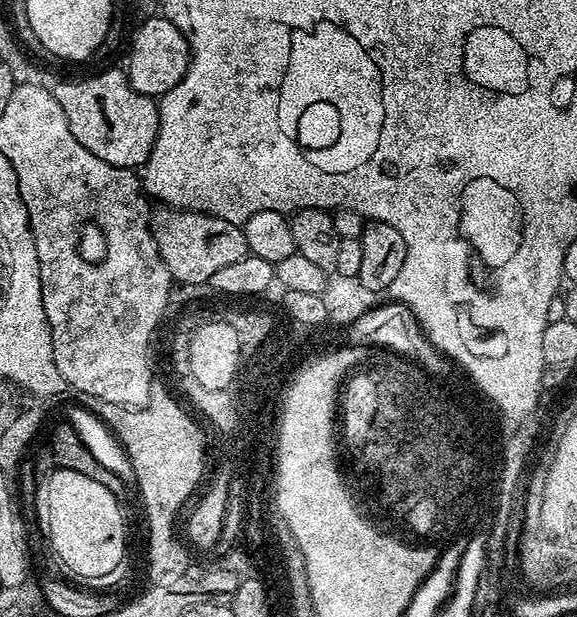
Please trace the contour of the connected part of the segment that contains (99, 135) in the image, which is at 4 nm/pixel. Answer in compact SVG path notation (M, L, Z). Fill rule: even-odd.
M110 68L83 80L66 80L53 85L52 91L80 146L112 166L138 170L145 165L158 134L158 105L155 97L140 94L131 86L125 71Z

